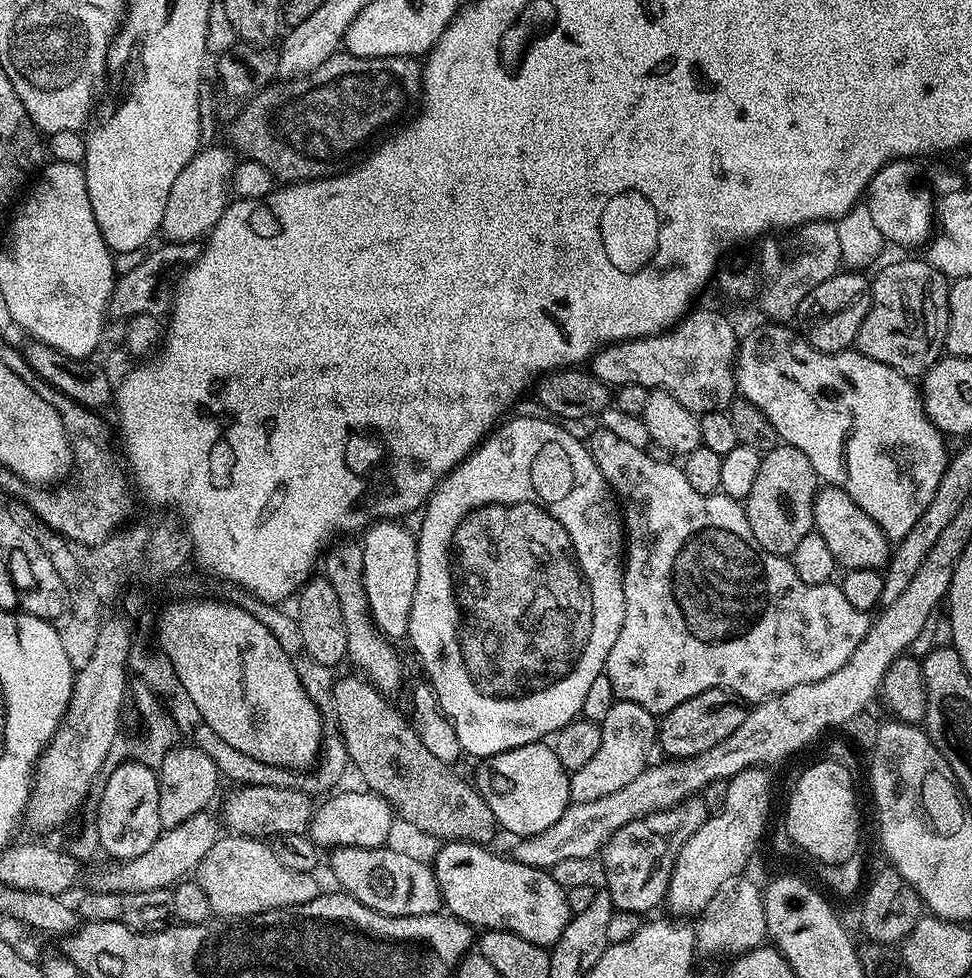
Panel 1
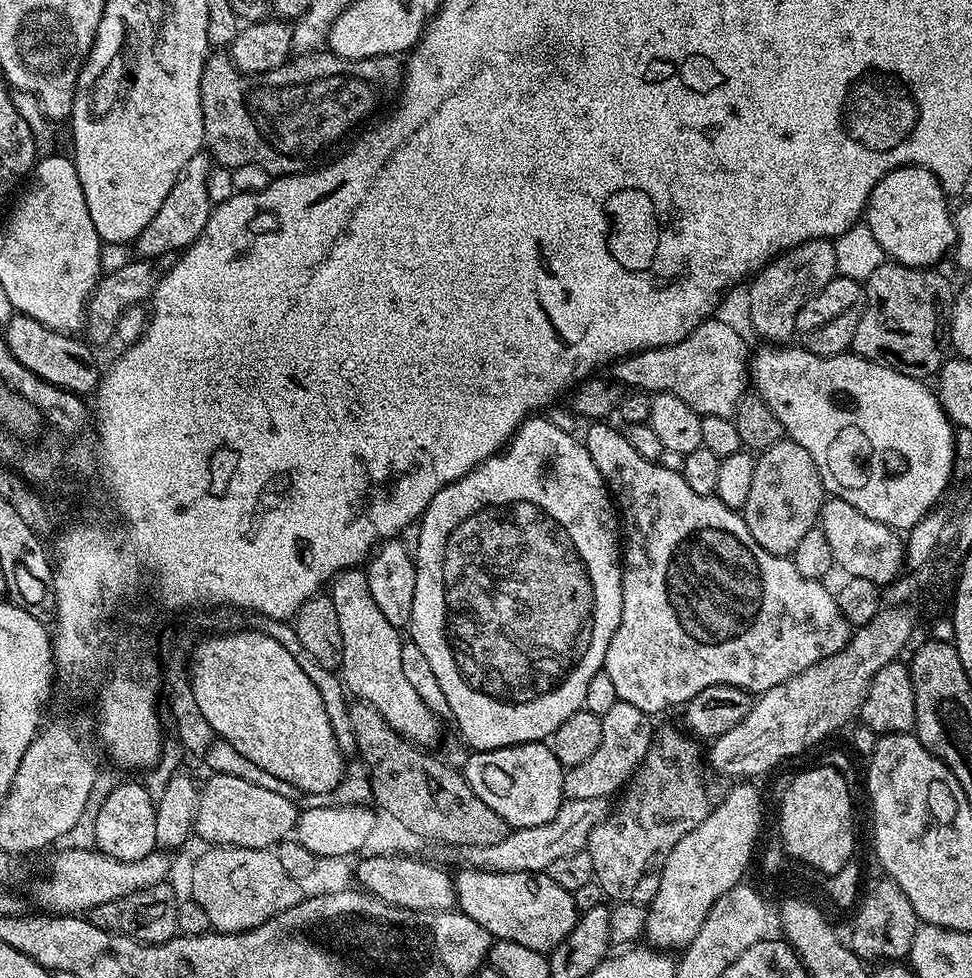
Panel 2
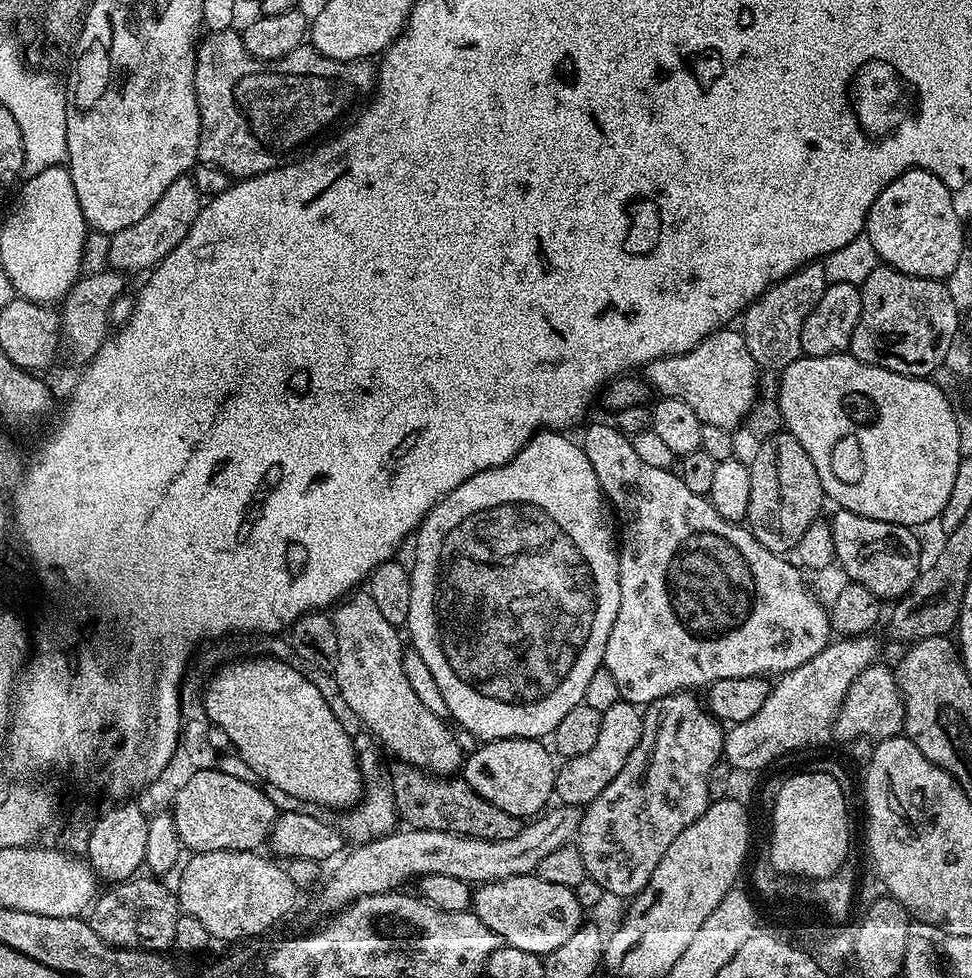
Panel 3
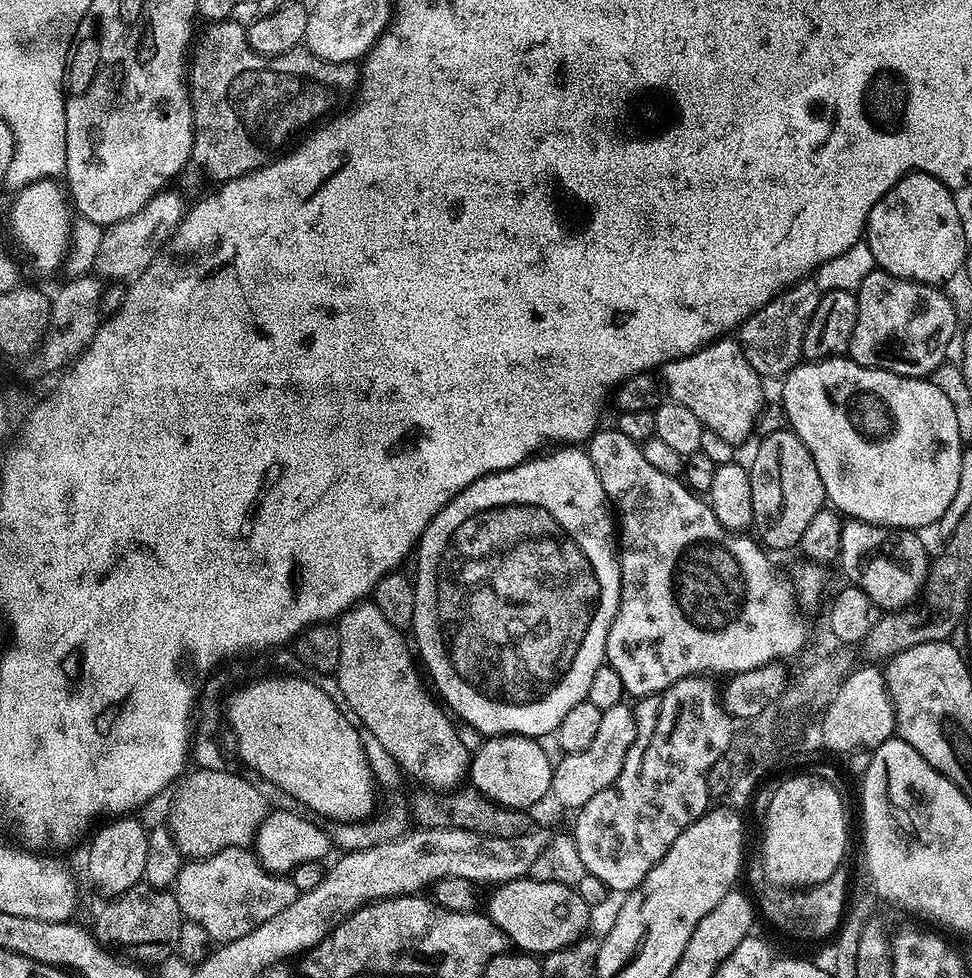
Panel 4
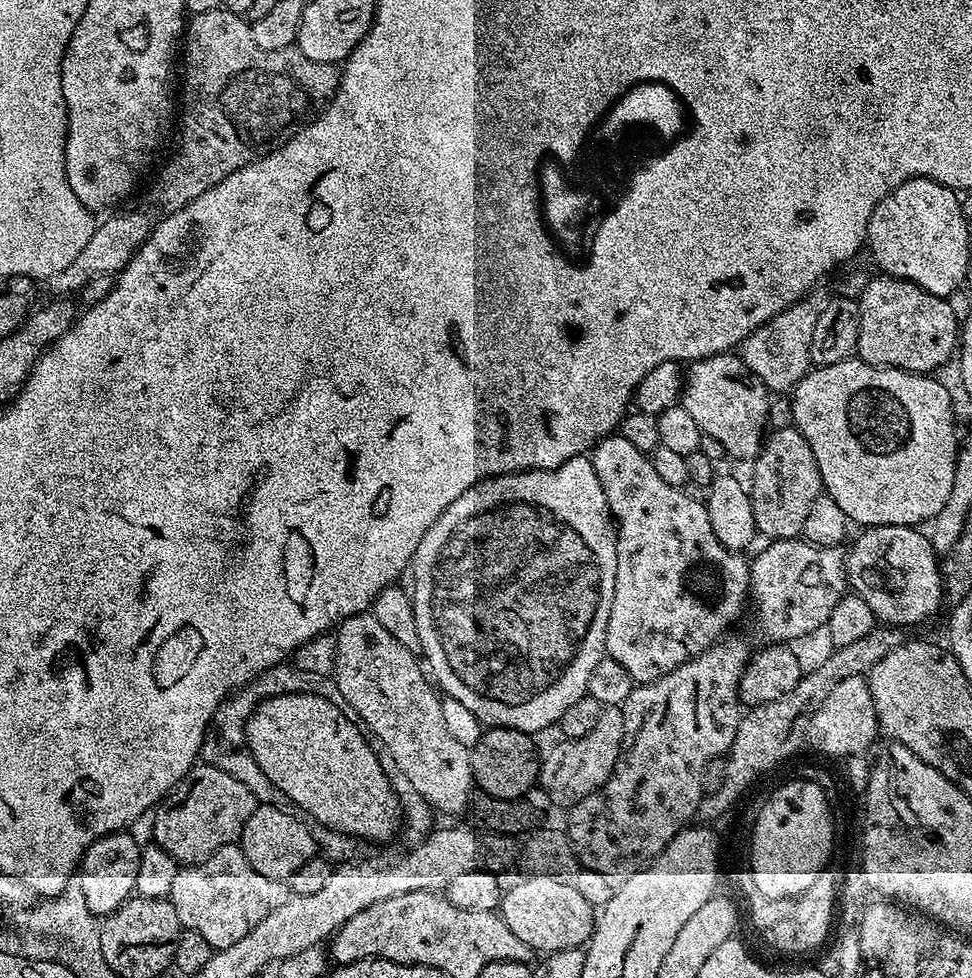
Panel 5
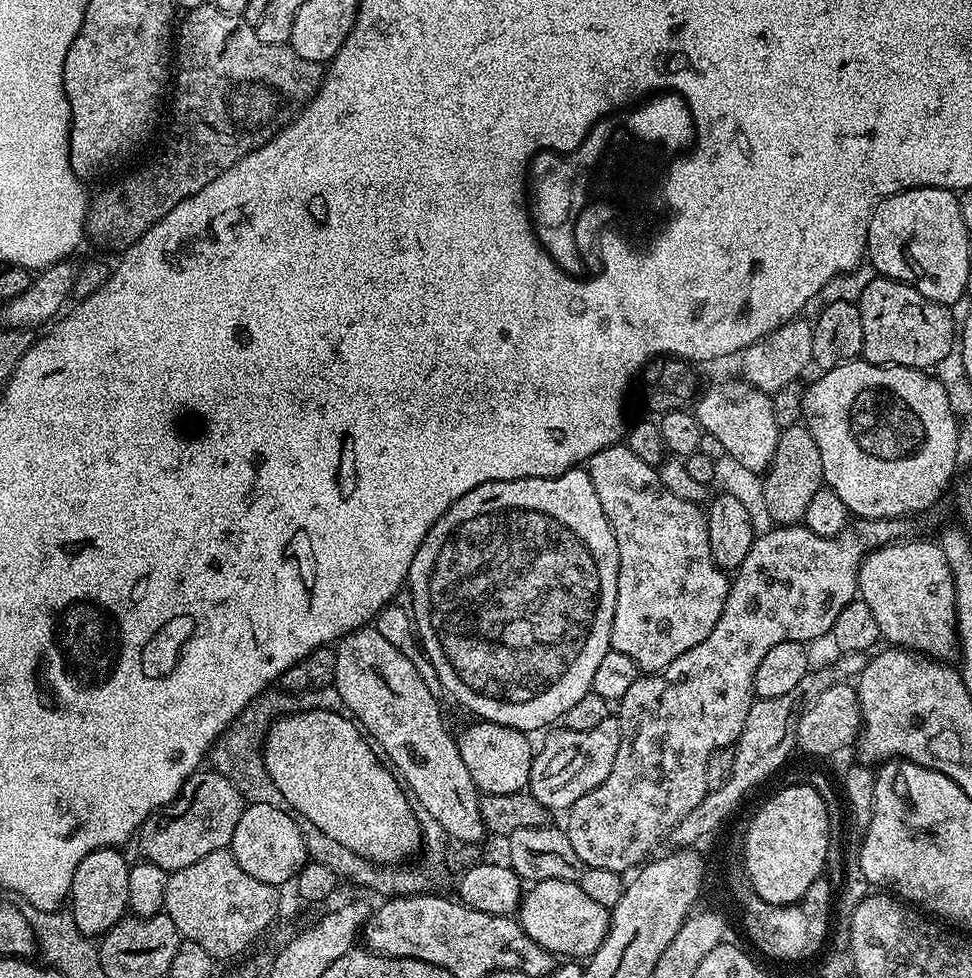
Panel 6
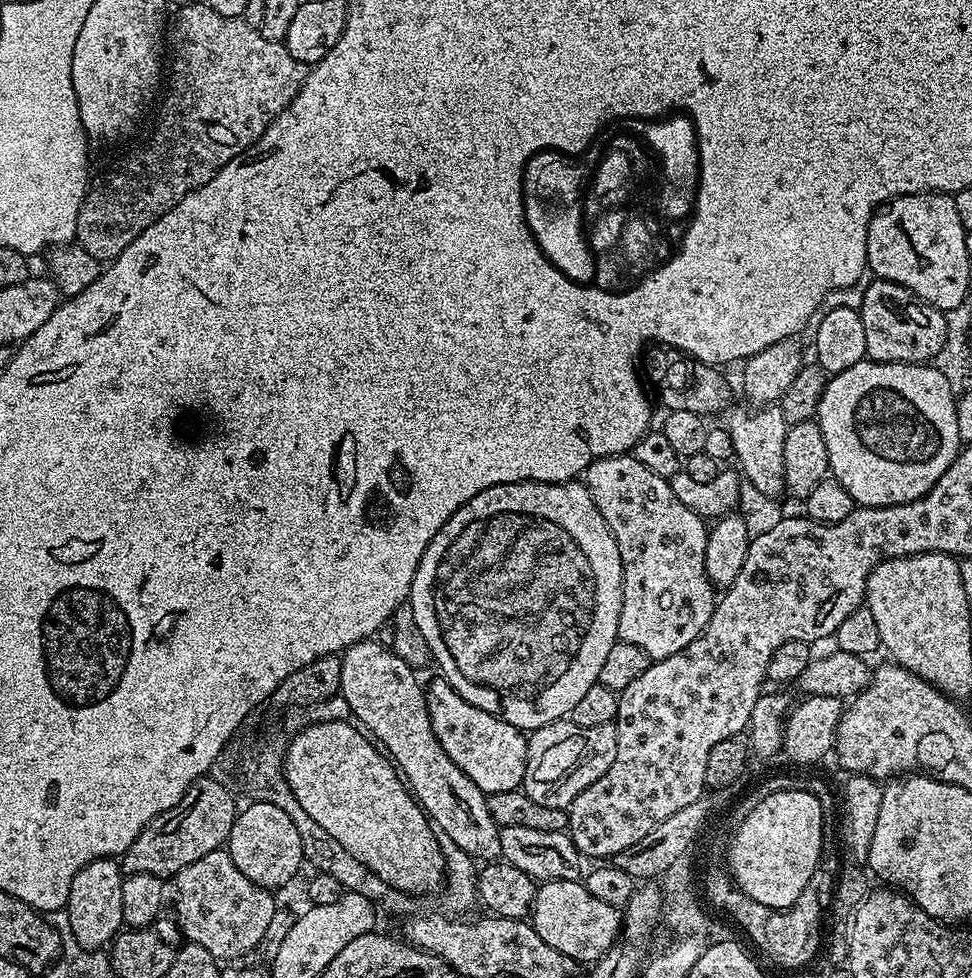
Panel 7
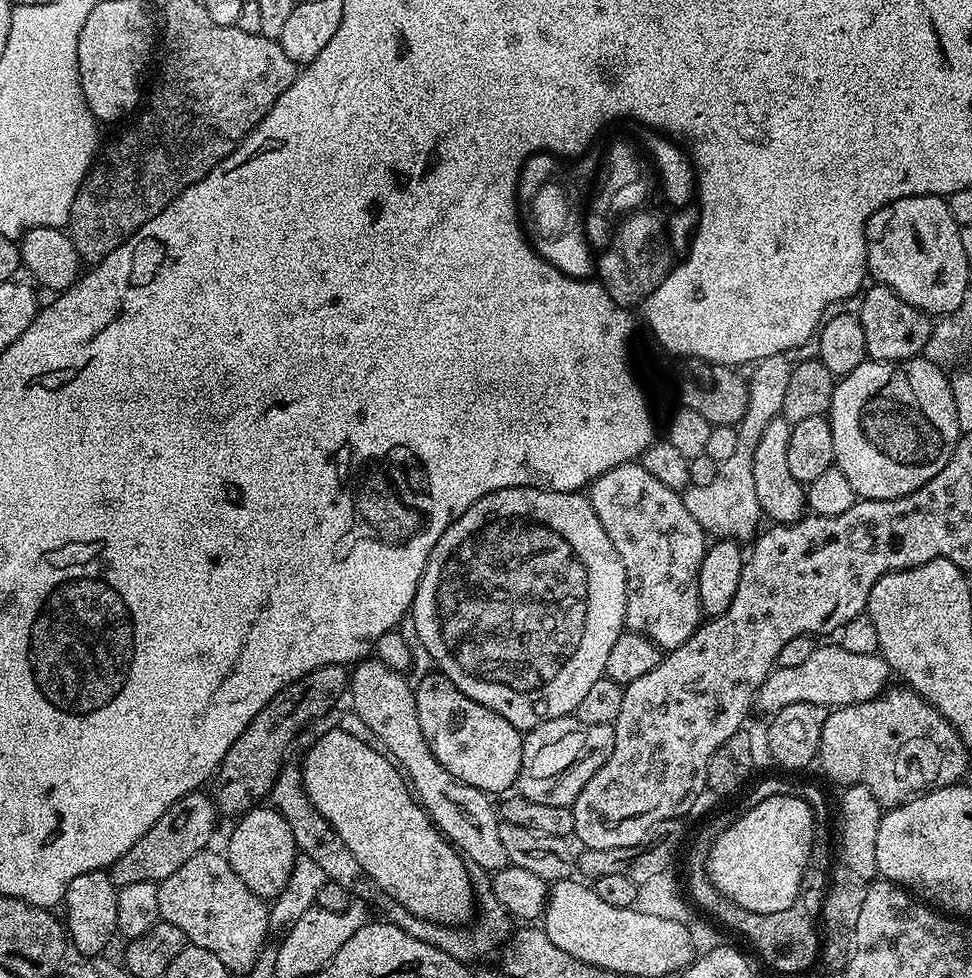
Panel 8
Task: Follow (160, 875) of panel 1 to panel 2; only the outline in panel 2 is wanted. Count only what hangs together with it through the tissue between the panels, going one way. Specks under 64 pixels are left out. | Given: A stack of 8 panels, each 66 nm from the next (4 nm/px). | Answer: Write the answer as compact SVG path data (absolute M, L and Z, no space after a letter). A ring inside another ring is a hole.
M93 849L57 851L48 864L48 873L33 886L32 892L41 904L41 909L52 914L88 914L92 909L102 906L106 902L114 902L114 898L126 898L126 894L134 894L134 890L144 890L146 886L165 883L169 879L168 871L172 864L168 861L169 853L157 850L146 854L146 858L138 858L134 862L122 862L110 858L104 852Z

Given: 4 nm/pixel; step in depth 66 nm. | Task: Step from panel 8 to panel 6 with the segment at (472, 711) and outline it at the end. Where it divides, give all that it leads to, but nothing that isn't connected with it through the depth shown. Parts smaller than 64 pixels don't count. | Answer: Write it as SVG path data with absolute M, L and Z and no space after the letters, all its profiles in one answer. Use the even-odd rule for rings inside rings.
M489 720L472 722L464 733L456 736L456 745L462 754L462 762L466 762L466 770L470 770L470 778L481 793L510 794L523 792L528 787L534 744L529 737L517 728L495 724Z

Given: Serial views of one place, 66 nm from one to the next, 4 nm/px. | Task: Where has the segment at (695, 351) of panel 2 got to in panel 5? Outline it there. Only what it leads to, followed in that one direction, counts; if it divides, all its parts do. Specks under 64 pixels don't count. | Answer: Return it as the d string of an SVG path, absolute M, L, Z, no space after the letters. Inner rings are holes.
M721 354L691 361L682 380L682 403L698 422L701 433L722 442L729 457L752 462L759 456L768 428L770 393L739 355Z

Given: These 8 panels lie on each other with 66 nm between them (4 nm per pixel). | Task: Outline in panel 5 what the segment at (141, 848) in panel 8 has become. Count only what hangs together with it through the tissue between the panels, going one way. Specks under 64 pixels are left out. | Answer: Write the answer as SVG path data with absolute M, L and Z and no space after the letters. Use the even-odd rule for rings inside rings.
M197 762L180 779L179 784L168 793L163 803L156 808L157 818L154 823L152 839L166 854L176 859L177 865L201 864L222 846L236 844L239 841L246 822L250 822L250 814L254 814L257 807L258 803L254 794L237 779L212 765Z

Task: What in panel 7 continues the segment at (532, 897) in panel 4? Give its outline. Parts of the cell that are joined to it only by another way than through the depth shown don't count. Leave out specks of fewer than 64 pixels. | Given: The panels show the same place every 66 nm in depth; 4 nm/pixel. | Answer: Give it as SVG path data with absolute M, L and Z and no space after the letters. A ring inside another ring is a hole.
M549 880L536 889L530 923L539 936L554 950L562 950L577 962L601 960L616 943L622 932L622 916L614 906L594 898L580 880Z

